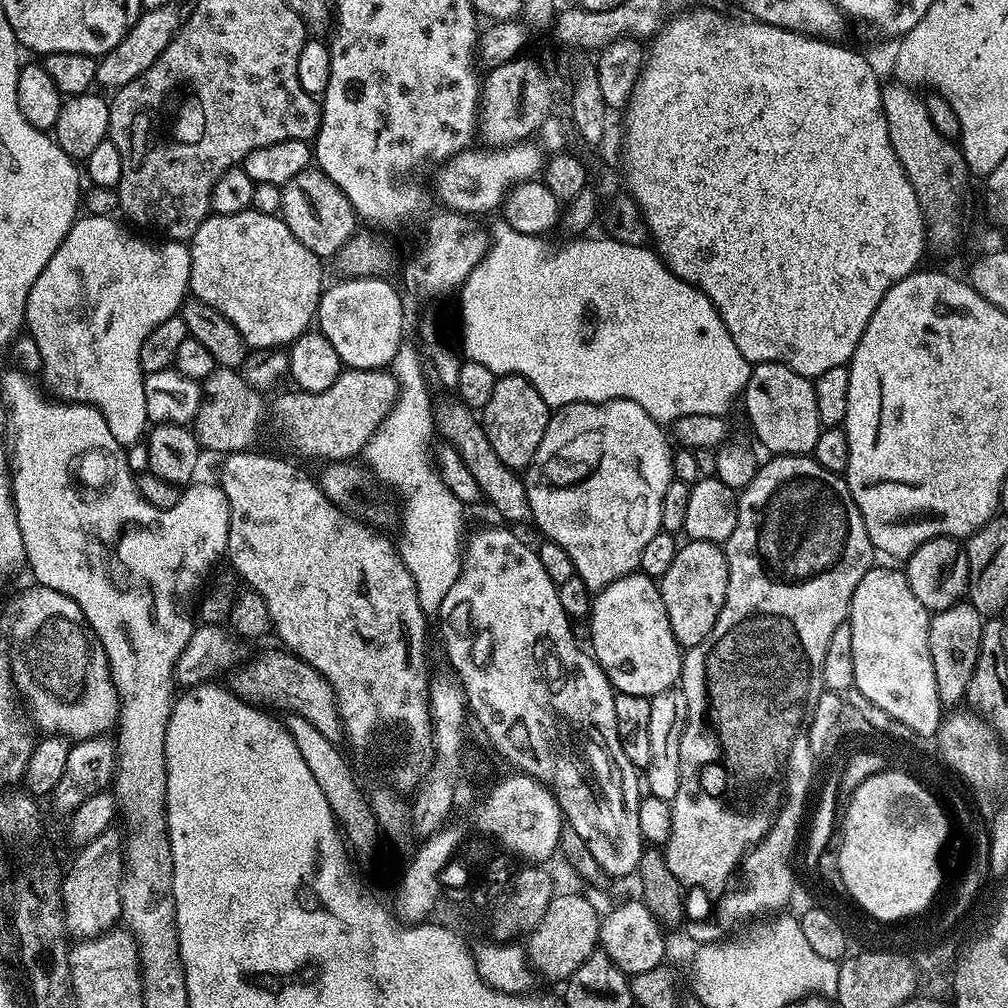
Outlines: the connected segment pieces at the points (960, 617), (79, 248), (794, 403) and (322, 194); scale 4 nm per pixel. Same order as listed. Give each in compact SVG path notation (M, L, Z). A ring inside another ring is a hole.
M961 602L950 606L946 610L935 613L928 622L928 645L930 646L930 658L934 662L934 682L938 686L938 698L941 705L956 704L968 695L970 678L976 669L978 662L978 650L984 637L985 617L978 610L974 610L971 602Z
M84 214L72 225L62 246L55 248L54 258L46 262L38 282L28 295L24 318L27 335L37 344L43 387L49 388L57 401L88 404L106 418L114 438L125 446L141 443L150 421L146 414L146 373L140 368L142 342L146 342L154 326L162 326L166 318L179 313L189 295L189 245L178 240L151 244L127 232L112 216Z
M773 362L771 364L758 364L753 367L748 384L742 393L744 399L744 412L752 423L752 432L760 439L759 447L765 448L768 454L782 456L803 456L811 454L818 442L822 425L818 418L818 398L816 397L816 385L811 379L798 374L786 365Z
M310 166L305 172L294 174L280 189L282 206L279 215L294 238L306 246L306 250L321 258L335 257L348 239L357 231L358 217L352 209L352 203L342 194L334 181L320 171L319 167Z

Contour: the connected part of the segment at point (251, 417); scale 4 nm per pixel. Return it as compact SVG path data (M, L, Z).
M217 368L202 381L200 405L196 411L194 431L201 449L219 454L242 452L253 447L252 439L260 426L260 415L265 415L261 393L251 388L235 368Z

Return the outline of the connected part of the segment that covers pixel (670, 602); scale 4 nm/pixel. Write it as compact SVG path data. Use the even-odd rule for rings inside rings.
M701 540L681 543L674 554L674 562L670 562L670 570L659 577L658 583L674 638L681 649L698 646L710 634L710 630L714 630L714 622L718 622L718 614L726 602L728 560L724 557L723 547Z

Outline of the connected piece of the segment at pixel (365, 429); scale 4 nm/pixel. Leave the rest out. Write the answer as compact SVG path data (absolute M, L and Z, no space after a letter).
M350 368L341 371L330 390L291 391L282 393L270 404L272 432L276 435L277 442L282 447L289 448L293 457L309 456L312 460L324 460L323 462L348 462L363 453L368 439L388 416L398 389L391 371Z

